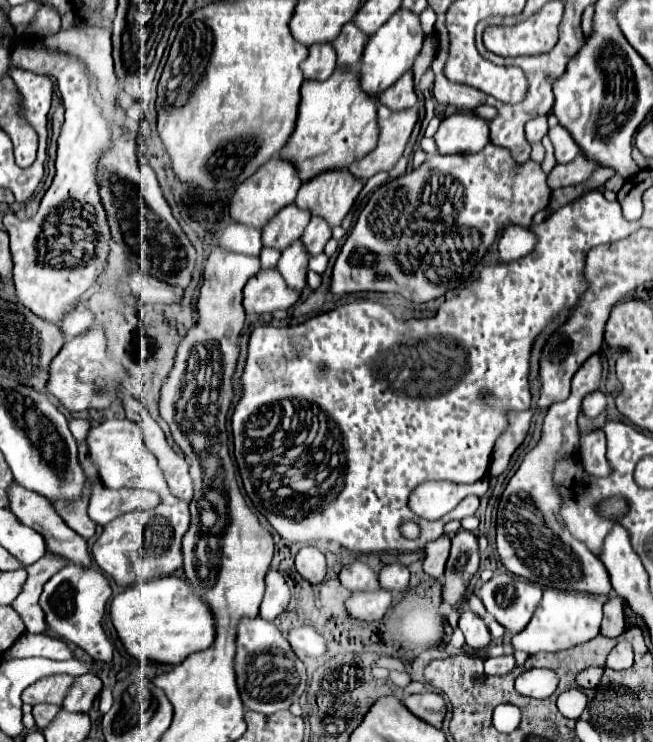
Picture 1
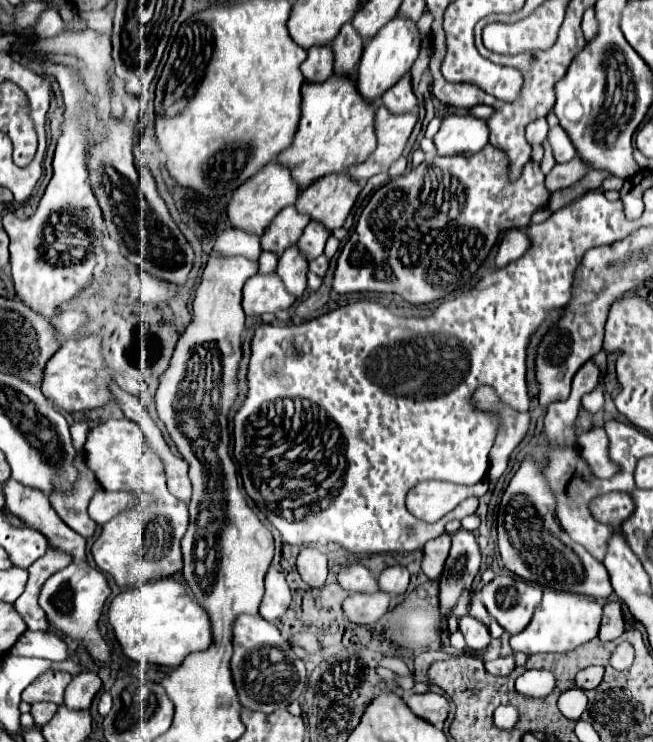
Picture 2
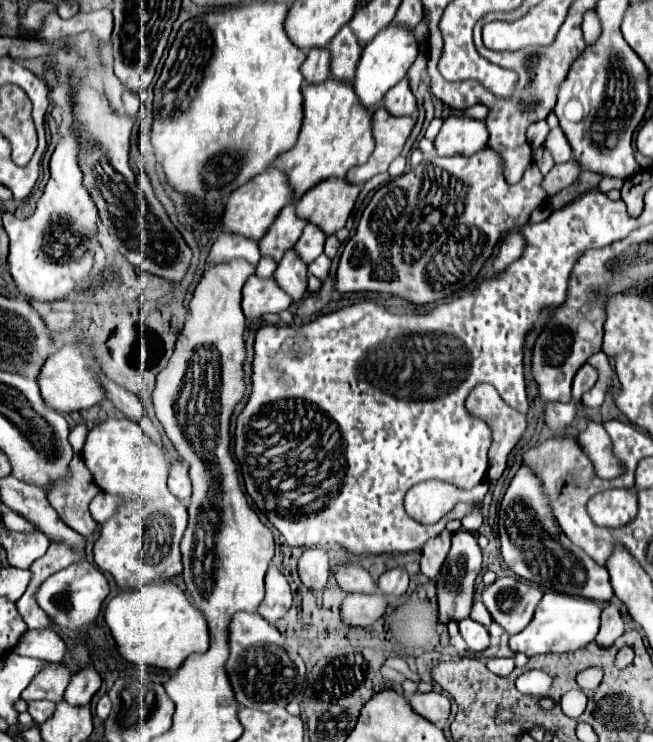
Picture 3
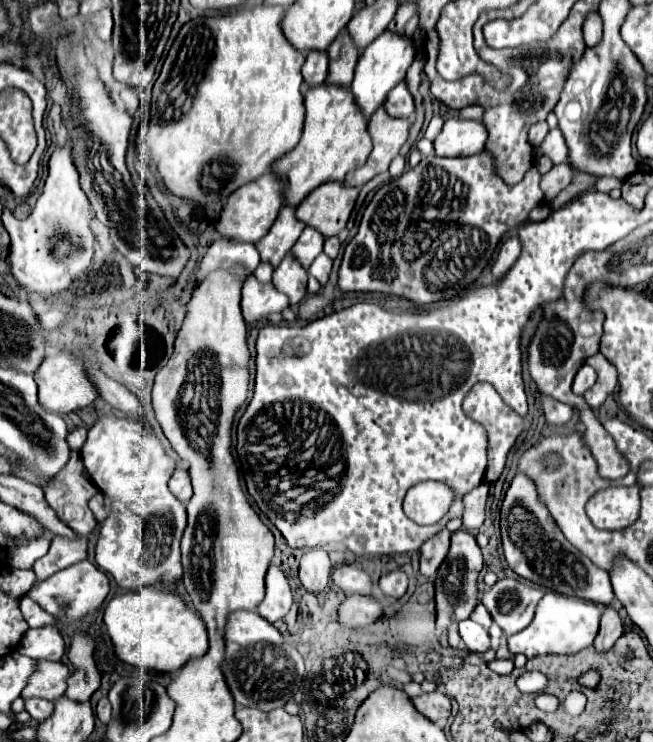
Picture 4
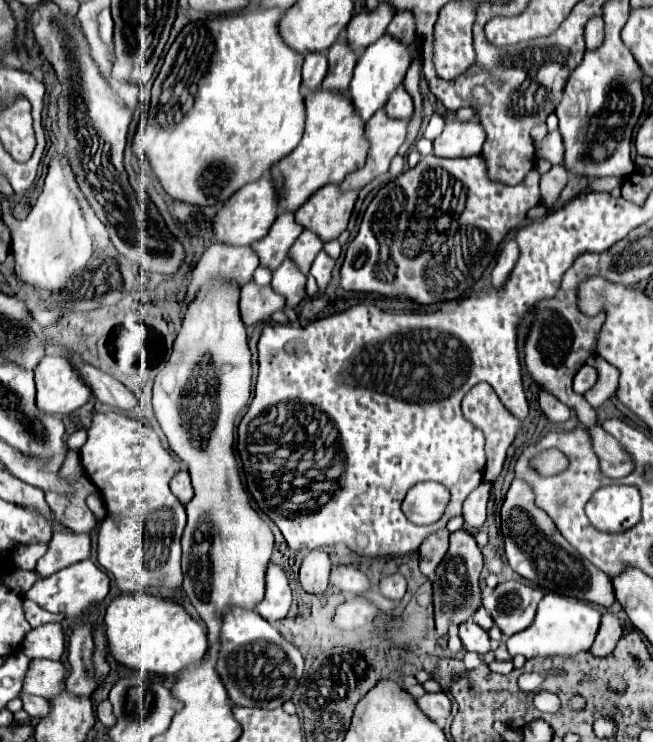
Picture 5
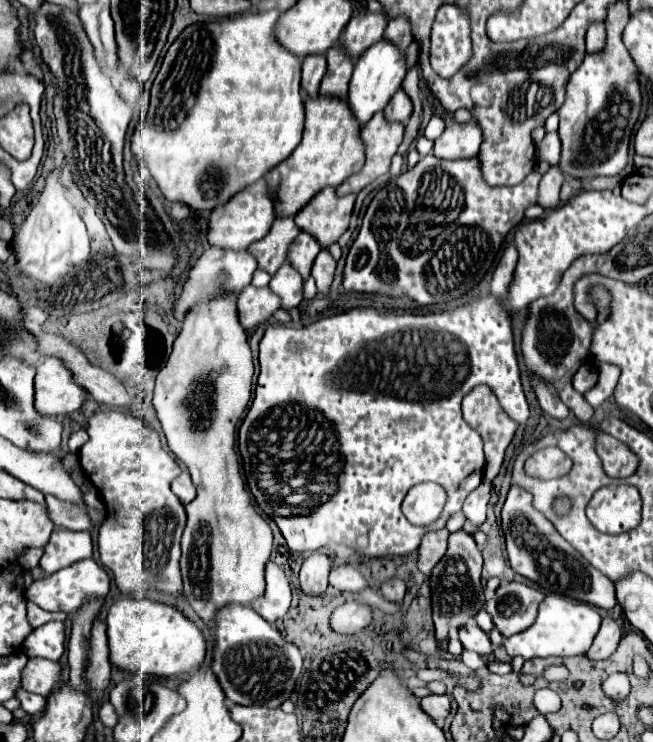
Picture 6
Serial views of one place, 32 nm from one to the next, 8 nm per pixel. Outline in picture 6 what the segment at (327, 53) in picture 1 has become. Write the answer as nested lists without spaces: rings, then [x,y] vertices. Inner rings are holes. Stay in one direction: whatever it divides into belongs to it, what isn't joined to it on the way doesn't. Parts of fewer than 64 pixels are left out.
[[[306,56],[302,62],[302,88],[308,96],[318,96],[320,80],[326,72],[326,58],[324,56]]]

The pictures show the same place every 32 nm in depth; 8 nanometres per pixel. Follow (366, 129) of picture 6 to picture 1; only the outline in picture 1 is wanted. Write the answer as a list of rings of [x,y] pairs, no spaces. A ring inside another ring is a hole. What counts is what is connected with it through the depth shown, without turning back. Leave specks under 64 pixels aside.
[[[386,106],[378,108],[378,146],[364,160],[354,162],[348,170],[360,180],[368,180],[378,172],[388,172],[402,156],[410,132],[418,120],[416,108],[408,112],[390,112]]]

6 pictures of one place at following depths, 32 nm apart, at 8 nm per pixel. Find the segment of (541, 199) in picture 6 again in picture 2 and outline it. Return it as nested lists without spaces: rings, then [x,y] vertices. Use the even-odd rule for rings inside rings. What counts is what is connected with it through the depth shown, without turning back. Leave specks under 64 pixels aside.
[[[572,158],[566,164],[556,164],[544,180],[544,186],[548,192],[556,192],[562,188],[568,188],[572,184],[576,184],[584,174],[588,172],[588,166],[580,160],[580,158]]]

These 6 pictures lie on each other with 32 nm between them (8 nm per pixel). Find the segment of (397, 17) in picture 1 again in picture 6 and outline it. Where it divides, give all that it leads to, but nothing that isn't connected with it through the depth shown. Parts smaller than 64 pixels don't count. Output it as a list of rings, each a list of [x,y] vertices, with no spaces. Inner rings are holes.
[[[380,40],[374,46],[370,46],[354,62],[354,72],[352,72],[350,90],[348,90],[348,106],[352,110],[352,116],[358,122],[368,122],[376,112],[384,110],[384,106],[394,96],[394,92],[400,88],[404,76],[406,76],[406,58],[404,58],[404,52],[396,50],[396,46],[388,44],[386,40]]]

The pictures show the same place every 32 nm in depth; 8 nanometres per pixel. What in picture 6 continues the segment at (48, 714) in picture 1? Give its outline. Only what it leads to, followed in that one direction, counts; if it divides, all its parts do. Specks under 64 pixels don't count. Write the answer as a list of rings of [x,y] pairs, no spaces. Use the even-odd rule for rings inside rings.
[[[24,688],[16,690],[16,698],[20,700],[20,706],[28,712],[28,714],[42,714],[46,708],[46,700],[38,694],[30,694]]]

